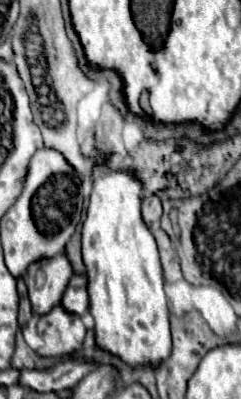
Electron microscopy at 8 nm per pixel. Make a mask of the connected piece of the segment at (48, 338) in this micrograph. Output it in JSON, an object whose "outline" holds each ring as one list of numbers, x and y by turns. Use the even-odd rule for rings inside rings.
{"outline":[[53,307,49,313,39,317,39,335,45,345,37,351,43,357,61,357,81,349,85,339,85,325,81,323,79,315,69,315,61,307]]}

